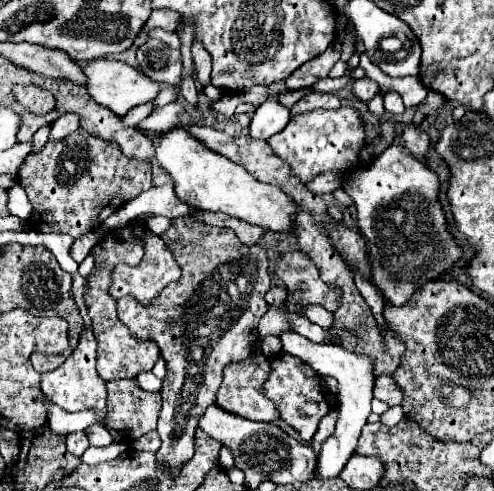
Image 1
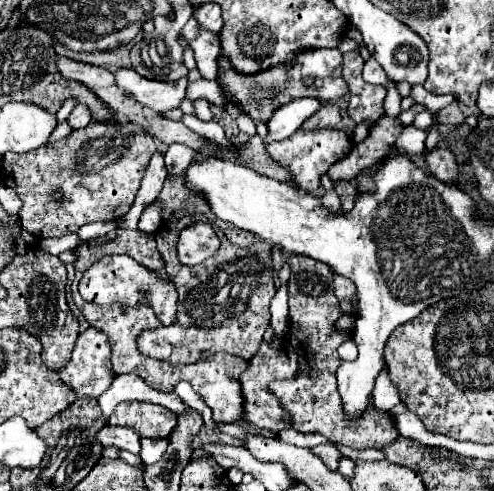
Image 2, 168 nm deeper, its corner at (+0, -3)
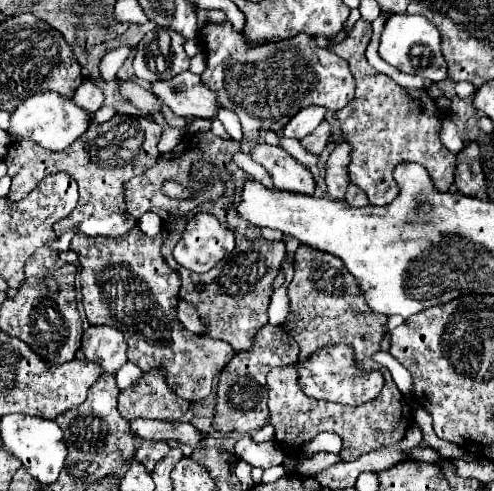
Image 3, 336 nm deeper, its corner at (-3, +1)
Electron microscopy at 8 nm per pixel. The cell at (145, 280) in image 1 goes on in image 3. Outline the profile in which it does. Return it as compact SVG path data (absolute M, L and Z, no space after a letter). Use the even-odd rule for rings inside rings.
M180 300L178 304L178 320L182 322L182 326L194 334L204 334L206 332L206 324L200 320L196 308L192 308L188 302Z

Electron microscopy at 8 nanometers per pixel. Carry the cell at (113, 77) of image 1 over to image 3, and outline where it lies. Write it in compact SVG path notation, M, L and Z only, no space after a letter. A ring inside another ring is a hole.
M182 72L172 80L154 82L152 90L178 116L198 116L214 120L218 116L218 110L222 108L218 104L216 92L206 88L200 76L192 72Z

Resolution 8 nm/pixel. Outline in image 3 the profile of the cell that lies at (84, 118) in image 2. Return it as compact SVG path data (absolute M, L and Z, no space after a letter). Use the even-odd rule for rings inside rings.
M90 78L82 80L82 84L76 88L74 102L78 102L78 106L82 106L84 110L94 110L96 112L102 106L102 100L104 100L102 90Z

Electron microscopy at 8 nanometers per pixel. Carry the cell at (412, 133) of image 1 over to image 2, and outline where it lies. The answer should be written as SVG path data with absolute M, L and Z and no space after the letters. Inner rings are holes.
M433 148L425 150L425 164L429 172L439 178L441 182L453 182L457 176L457 164L453 154L447 148Z

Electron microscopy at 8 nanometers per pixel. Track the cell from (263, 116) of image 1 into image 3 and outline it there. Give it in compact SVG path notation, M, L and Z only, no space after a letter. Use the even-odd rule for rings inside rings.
M308 106L306 110L300 110L298 116L294 116L286 124L286 128L284 128L282 134L286 138L300 140L300 138L308 136L312 130L318 128L318 124L324 120L324 114L326 114L326 110L318 110L318 106Z

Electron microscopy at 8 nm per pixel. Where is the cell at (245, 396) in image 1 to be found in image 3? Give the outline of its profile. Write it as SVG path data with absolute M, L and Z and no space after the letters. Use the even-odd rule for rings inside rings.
M138 228L130 238L122 242L110 242L110 238L92 238L86 234L74 234L70 250L78 252L80 258L80 284L82 304L86 318L92 326L114 326L128 342L128 360L142 368L164 366L166 380L176 396L196 402L214 392L214 378L236 354L230 344L222 340L202 338L188 332L178 316L178 272L166 266L162 254L162 236L146 236Z

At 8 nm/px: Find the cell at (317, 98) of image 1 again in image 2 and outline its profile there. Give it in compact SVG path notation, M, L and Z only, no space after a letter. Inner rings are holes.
M323 102L321 108L303 122L305 130L315 130L315 128L335 128L341 122L341 108L335 102Z

